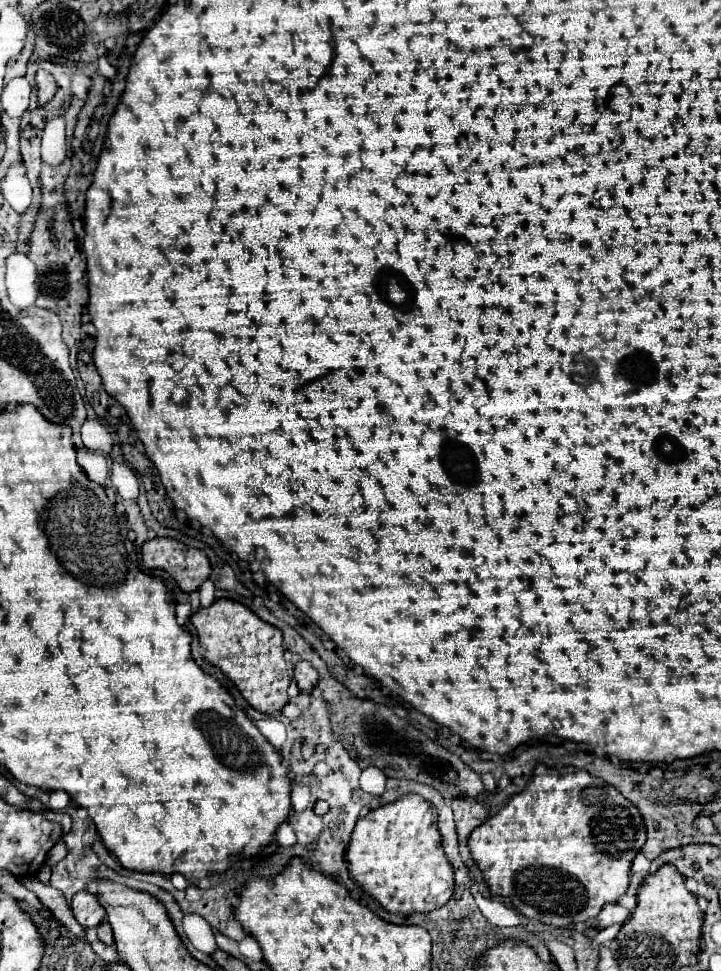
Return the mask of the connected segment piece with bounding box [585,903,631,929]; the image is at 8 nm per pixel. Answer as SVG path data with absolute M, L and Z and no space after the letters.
M607 903L601 913L595 917L595 919L589 919L585 925L587 927L595 927L595 929L605 929L605 927L611 927L615 923L623 925L627 919L629 919L629 911L625 907L621 907L619 903Z

